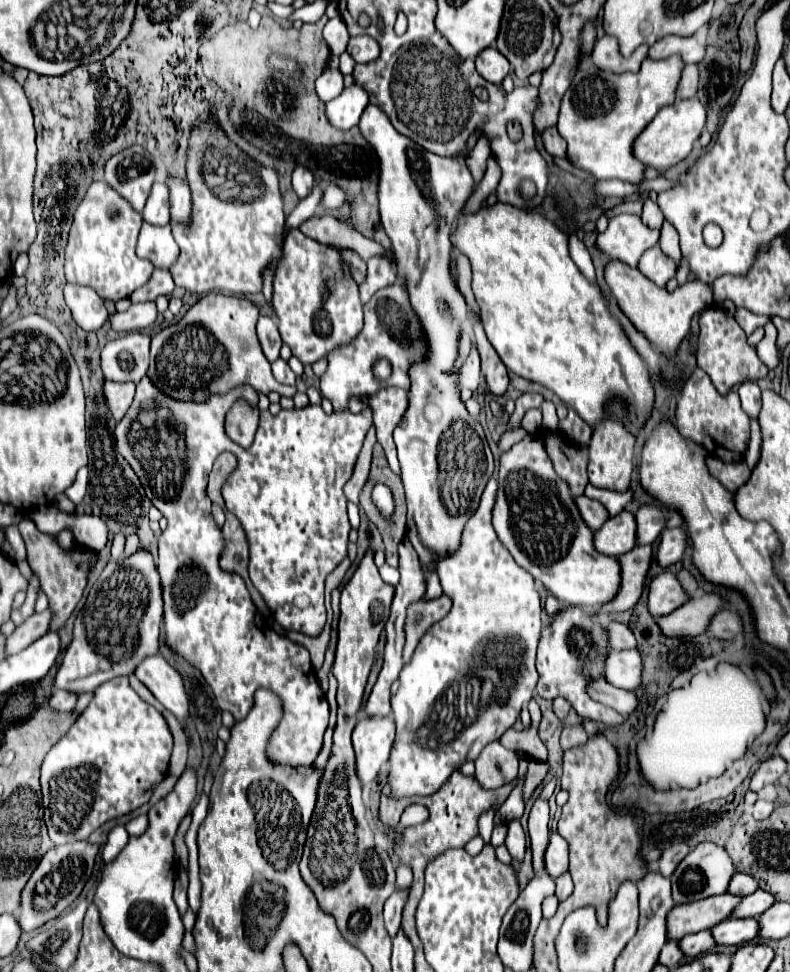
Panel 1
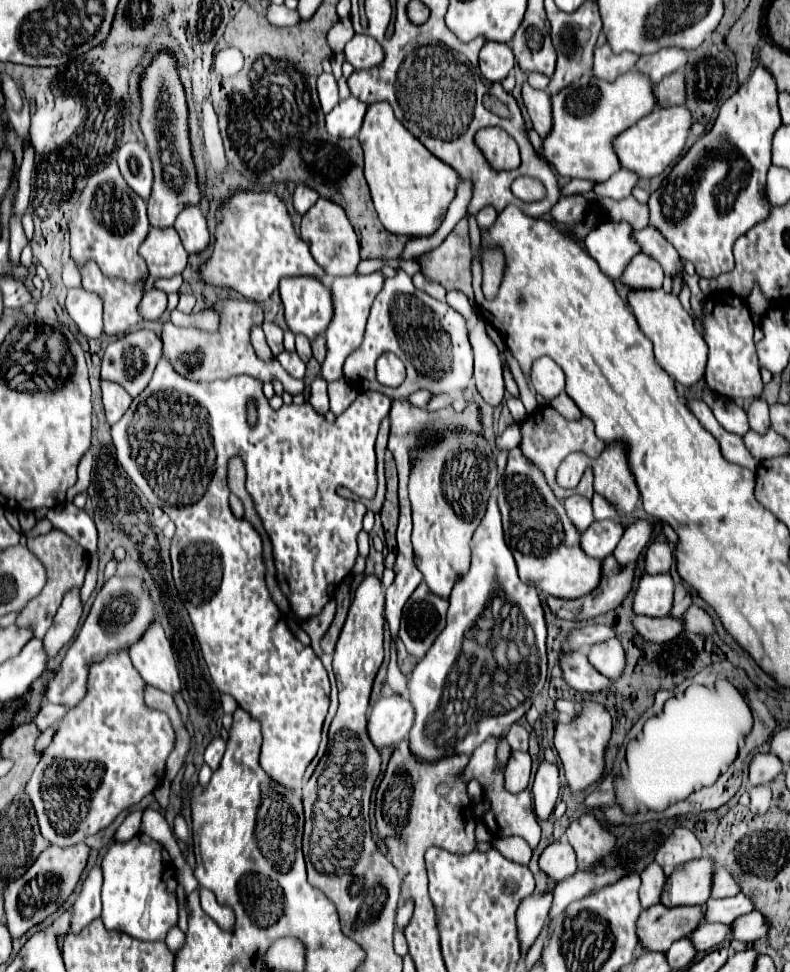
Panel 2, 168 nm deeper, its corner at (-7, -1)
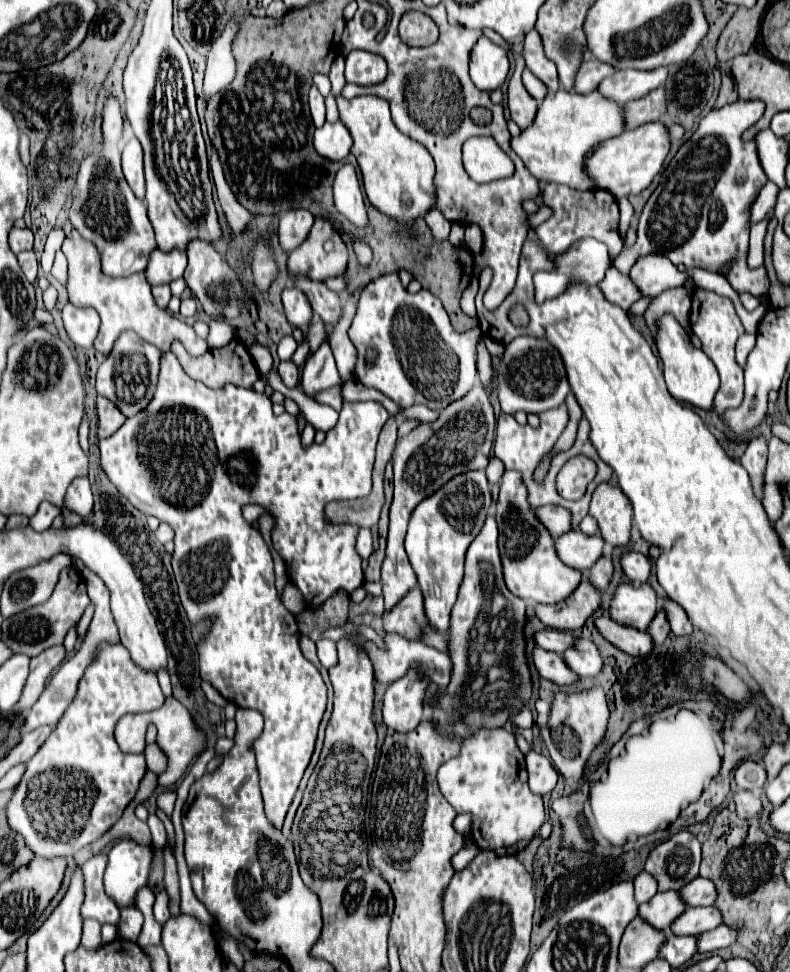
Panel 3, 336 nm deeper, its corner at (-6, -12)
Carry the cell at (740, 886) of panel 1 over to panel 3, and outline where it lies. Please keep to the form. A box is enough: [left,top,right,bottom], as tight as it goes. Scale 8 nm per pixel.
[679,876,715,906]

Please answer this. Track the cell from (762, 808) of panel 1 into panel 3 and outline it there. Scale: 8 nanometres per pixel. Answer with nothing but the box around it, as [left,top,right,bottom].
[733,790,761,818]

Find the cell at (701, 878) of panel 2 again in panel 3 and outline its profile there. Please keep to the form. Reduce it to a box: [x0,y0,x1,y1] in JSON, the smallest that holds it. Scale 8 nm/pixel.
[639,890,685,930]

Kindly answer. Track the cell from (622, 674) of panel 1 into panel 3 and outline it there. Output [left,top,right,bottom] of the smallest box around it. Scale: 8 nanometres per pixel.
[563,638,603,676]

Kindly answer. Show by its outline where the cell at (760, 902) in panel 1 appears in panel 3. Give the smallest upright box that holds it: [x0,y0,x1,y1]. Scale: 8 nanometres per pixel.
[671,906,721,936]

